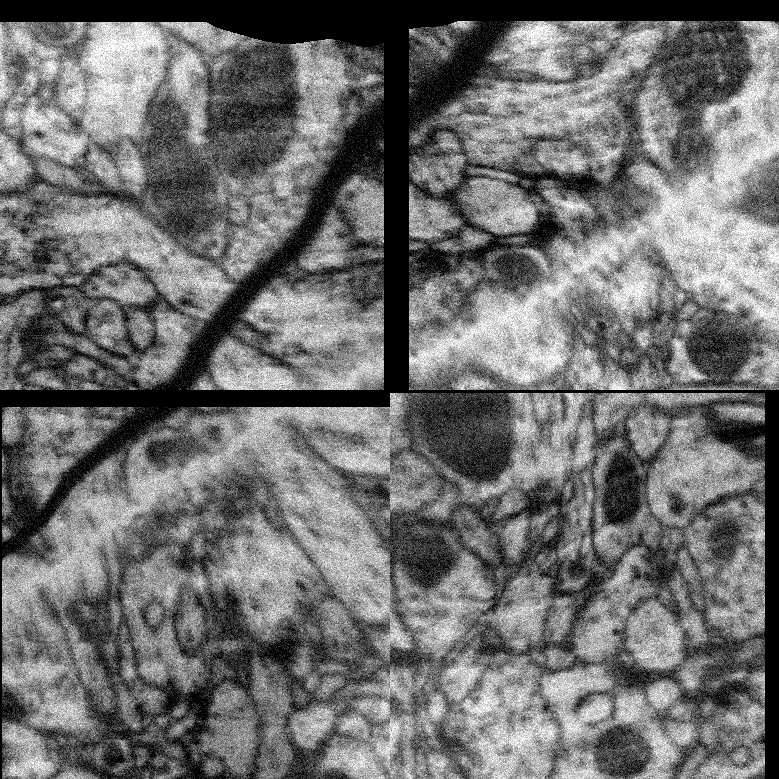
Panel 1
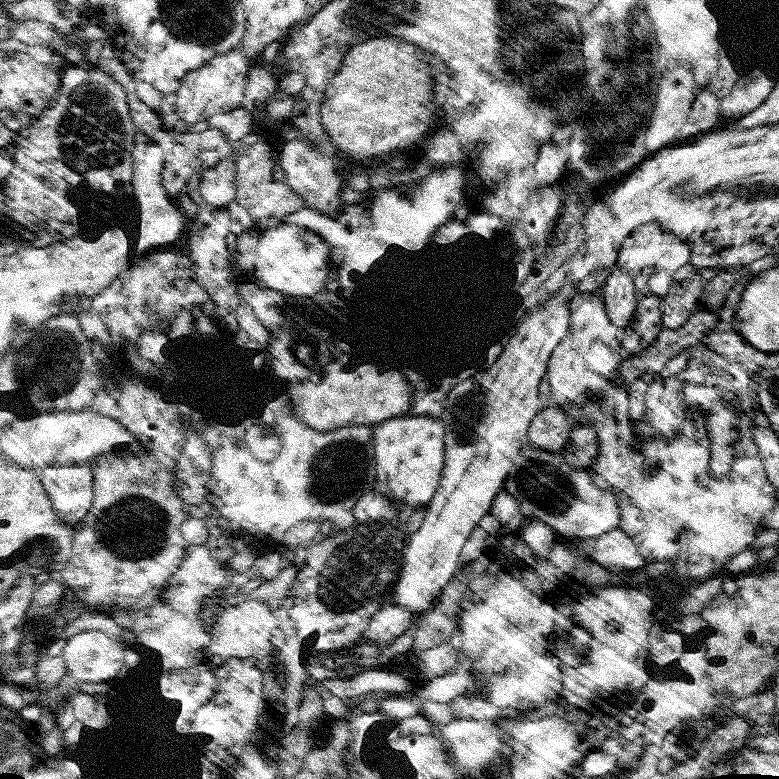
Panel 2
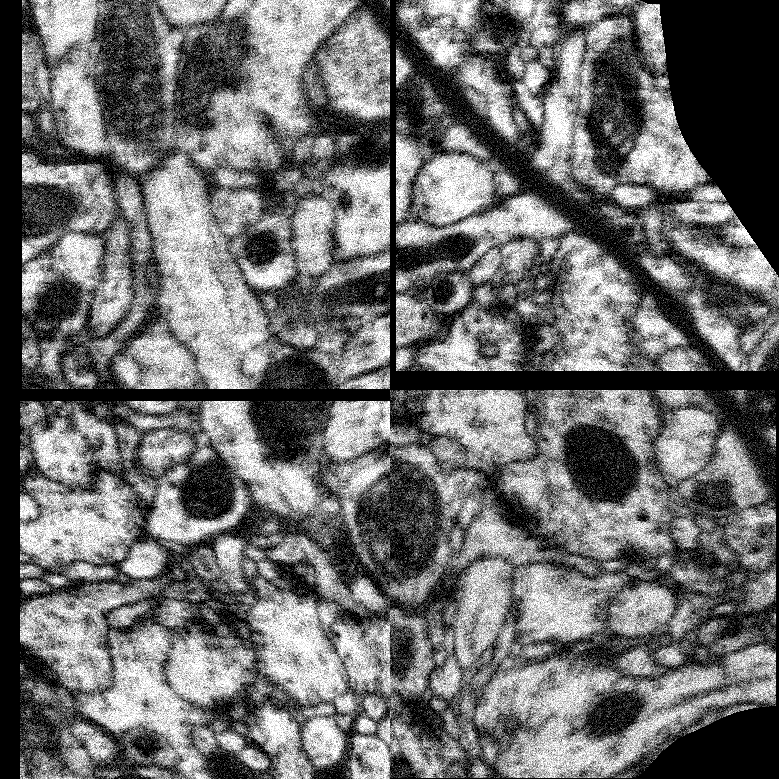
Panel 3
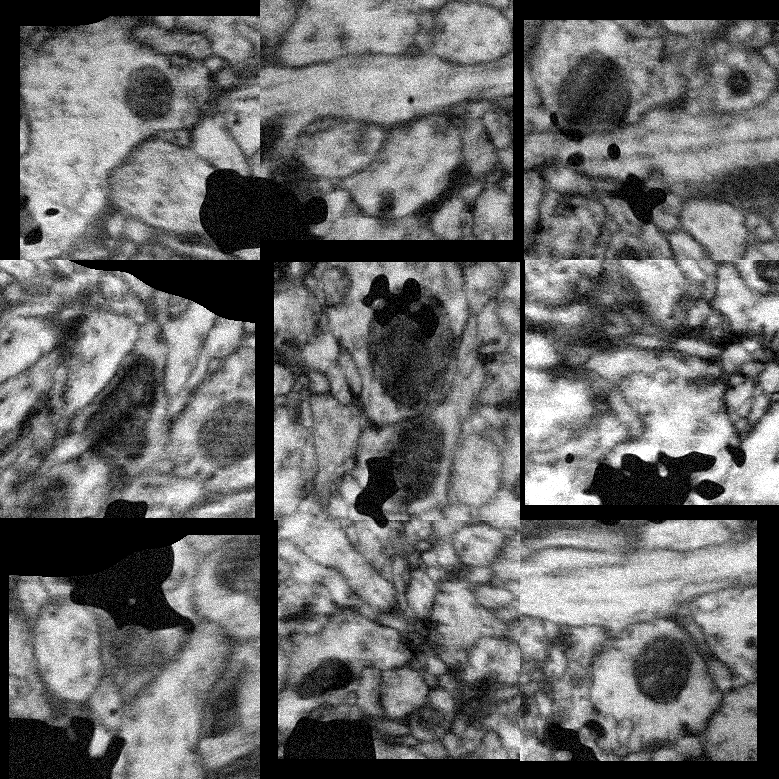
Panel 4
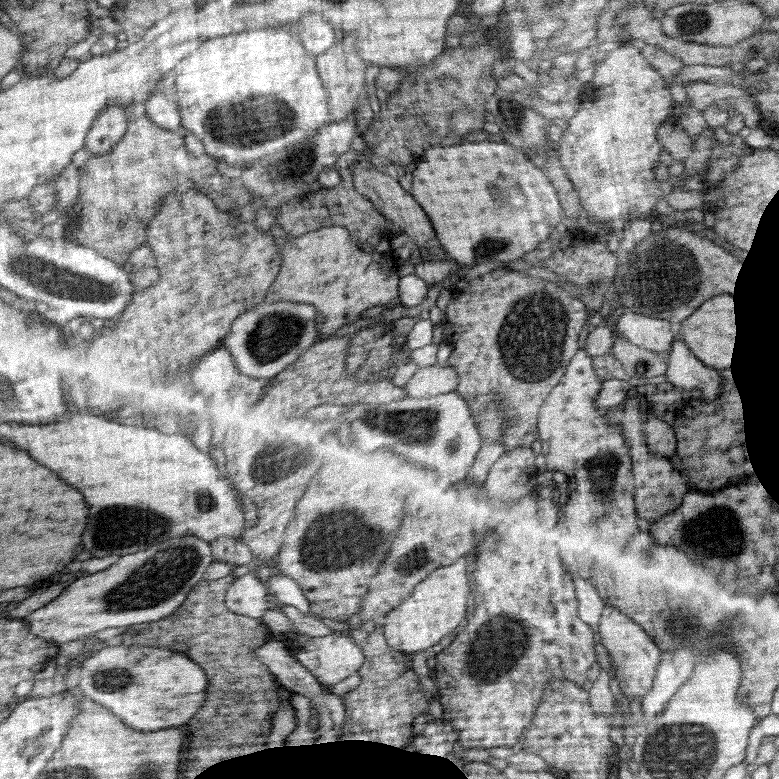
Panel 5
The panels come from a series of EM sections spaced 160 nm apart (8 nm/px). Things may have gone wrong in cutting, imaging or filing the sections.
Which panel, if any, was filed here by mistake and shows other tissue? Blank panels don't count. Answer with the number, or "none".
5

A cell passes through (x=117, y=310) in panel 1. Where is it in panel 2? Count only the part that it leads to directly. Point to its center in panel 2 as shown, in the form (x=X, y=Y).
(x=647, y=321)

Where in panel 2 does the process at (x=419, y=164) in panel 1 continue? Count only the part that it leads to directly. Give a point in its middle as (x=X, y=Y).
(x=314, y=179)

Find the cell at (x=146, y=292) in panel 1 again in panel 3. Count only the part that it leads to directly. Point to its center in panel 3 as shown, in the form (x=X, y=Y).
(x=54, y=290)

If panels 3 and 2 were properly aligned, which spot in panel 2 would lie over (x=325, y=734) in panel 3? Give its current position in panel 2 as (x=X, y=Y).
(x=486, y=743)

